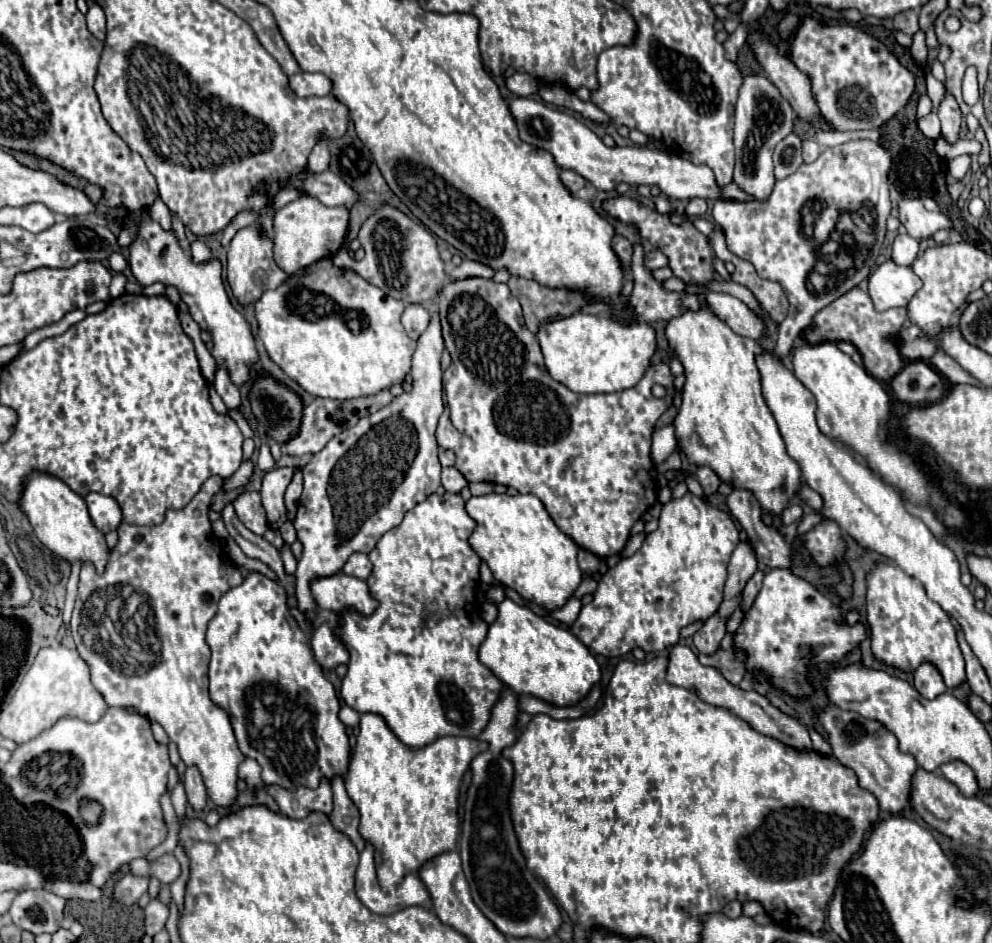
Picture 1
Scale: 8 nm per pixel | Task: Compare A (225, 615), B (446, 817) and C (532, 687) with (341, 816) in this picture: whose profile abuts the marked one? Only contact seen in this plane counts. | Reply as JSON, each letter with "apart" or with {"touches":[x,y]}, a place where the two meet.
{"A":{"touches":[336,775]},"B":{"touches":[357,810]},"C":"apart"}

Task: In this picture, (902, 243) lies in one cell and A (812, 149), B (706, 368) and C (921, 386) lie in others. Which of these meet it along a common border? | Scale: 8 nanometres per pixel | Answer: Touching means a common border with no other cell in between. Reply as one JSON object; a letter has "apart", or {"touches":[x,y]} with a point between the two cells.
{"A":"apart","B":"apart","C":"apart"}

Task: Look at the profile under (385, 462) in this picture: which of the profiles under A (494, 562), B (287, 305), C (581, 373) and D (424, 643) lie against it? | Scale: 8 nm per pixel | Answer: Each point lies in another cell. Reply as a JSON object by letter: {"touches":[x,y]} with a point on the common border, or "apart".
{"A":"apart","B":{"touches":[412,356]},"C":"apart","D":{"touches":[400,522]}}

